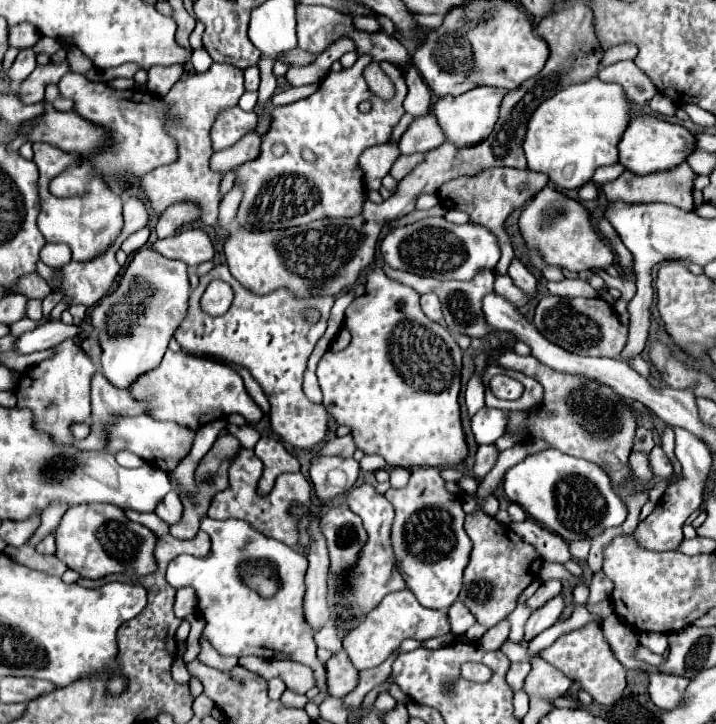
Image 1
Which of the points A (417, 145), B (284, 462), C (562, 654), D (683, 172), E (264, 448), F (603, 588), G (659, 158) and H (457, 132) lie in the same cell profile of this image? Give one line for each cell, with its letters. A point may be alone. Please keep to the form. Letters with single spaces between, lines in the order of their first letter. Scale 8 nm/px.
A
B E
C
D
F
G
H

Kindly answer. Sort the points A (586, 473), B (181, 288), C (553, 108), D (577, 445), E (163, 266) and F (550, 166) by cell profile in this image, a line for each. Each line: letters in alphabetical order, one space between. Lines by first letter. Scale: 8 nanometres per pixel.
A
B E
C F
D

